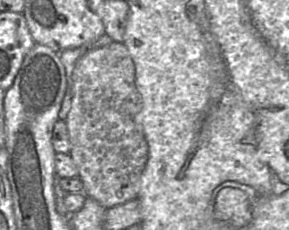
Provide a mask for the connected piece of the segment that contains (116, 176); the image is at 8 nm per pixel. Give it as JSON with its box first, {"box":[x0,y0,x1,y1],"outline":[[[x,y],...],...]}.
{"box":[66,42,148,208],"outline":[[[122,42],[91,49],[75,64],[73,71],[73,97],[66,118],[72,157],[81,179],[86,197],[91,197],[104,208],[138,198],[141,175],[148,159],[148,144],[140,126],[139,113],[142,99],[136,87],[135,65]]]}

